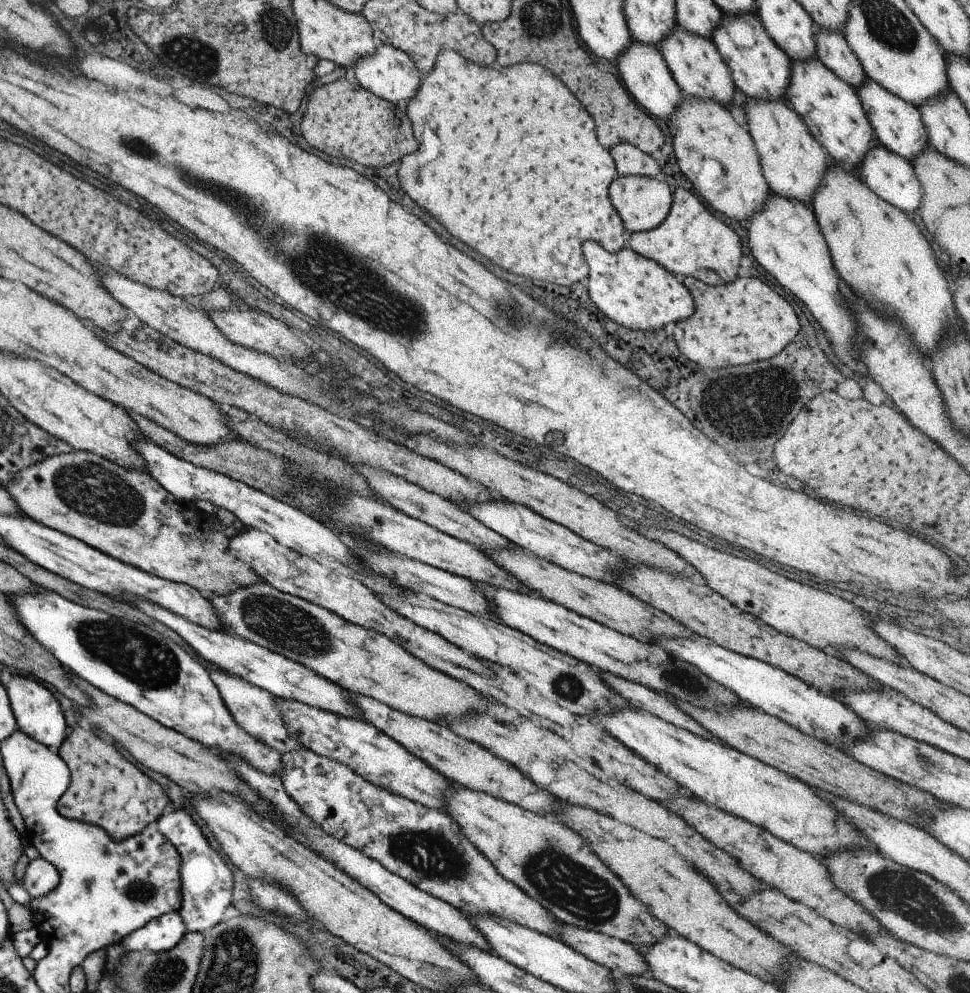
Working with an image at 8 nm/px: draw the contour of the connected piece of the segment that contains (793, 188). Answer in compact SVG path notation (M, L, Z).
M749 99L743 105L748 133L752 138L762 177L779 196L809 206L825 165L825 150L811 136L800 116L781 99Z

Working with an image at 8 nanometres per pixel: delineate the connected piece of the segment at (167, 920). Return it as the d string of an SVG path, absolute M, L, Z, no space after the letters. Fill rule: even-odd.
M172 910L124 936L119 945L128 951L167 952L186 933L181 915Z

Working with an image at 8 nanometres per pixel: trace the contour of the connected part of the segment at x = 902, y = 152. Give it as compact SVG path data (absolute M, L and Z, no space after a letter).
M867 78L856 88L855 92L875 136L875 143L883 145L888 151L898 154L909 162L918 152L928 146L920 114L912 104Z

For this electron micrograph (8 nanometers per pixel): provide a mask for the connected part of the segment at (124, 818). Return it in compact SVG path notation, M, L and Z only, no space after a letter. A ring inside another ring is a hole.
M79 726L68 729L66 737L57 748L58 755L71 772L71 784L57 800L57 812L65 818L95 824L103 829L110 839L119 842L125 837L141 832L150 822L155 822L169 808L166 792L156 781L147 778L135 764L123 756L103 736L97 736L91 730Z

